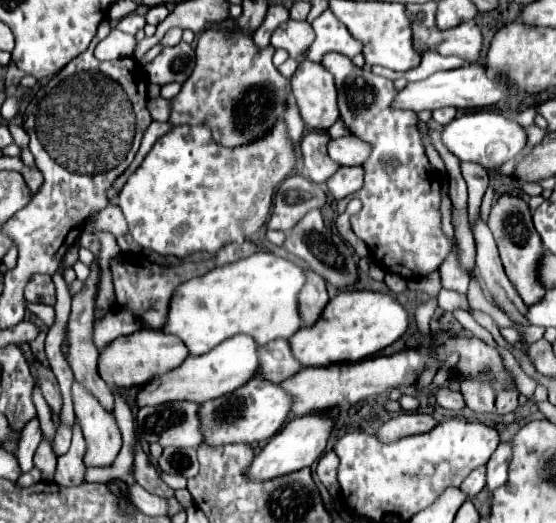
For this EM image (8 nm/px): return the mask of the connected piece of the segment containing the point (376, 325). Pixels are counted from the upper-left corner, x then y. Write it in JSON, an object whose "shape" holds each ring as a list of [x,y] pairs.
{"shape":[[[346,290],[328,302],[320,320],[314,326],[302,326],[290,338],[290,346],[294,356],[304,366],[358,362],[394,344],[408,330],[408,318],[408,312],[390,294],[372,290]]]}

